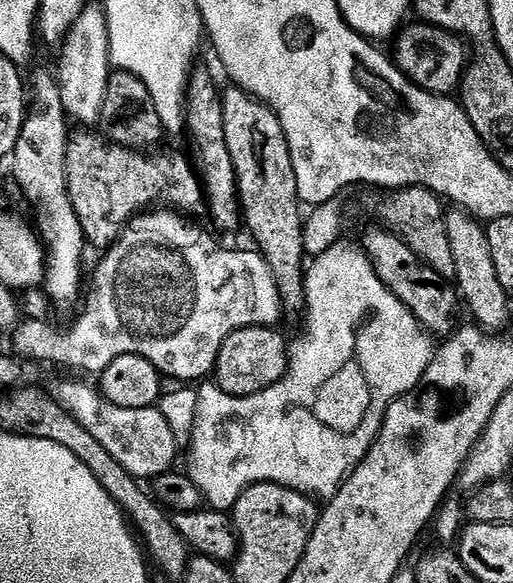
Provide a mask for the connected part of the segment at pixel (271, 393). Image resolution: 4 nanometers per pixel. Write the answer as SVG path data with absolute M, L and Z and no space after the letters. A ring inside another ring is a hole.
M335 242L328 251L312 257L306 267L303 335L290 347L290 362L279 382L244 398L227 395L211 380L204 381L196 389L196 419L193 420L189 441L191 455L185 470L210 509L230 511L243 490L260 482L271 482L316 499L334 498L341 483L359 467L359 461L374 444L383 415L391 403L401 395L411 393L425 368L429 368L433 357L432 339L416 321L411 309L401 304L389 288L380 286L363 250L345 242ZM343 262L347 262L348 284L355 286L359 282L359 290L343 290L343 274L339 271Z

